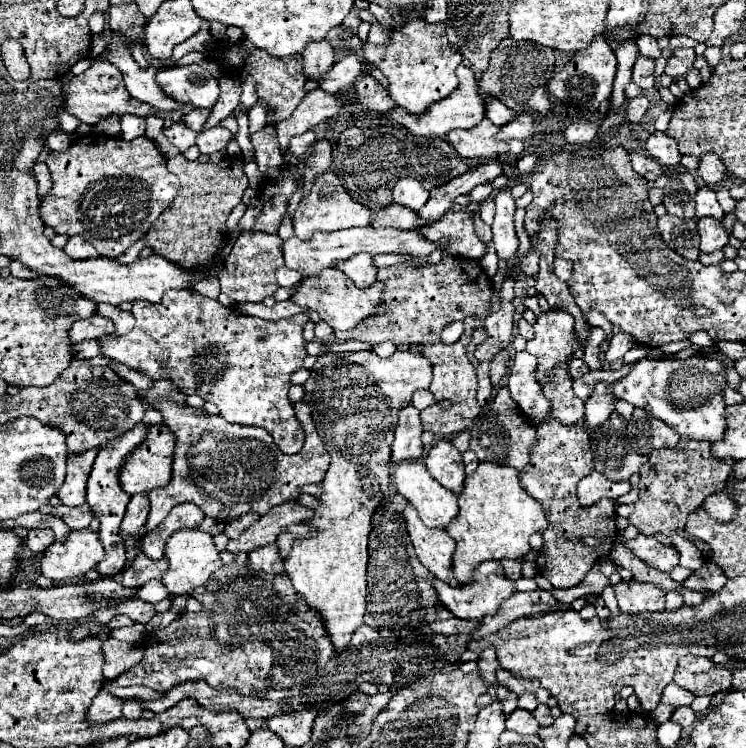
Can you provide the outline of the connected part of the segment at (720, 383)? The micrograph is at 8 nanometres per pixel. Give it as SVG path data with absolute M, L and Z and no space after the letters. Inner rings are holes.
M691 356L687 360L639 360L633 364L631 372L609 386L609 392L619 398L627 400L633 406L645 408L657 420L677 428L679 436L717 442L725 432L725 402L723 390L727 386L725 368L715 358L699 358Z

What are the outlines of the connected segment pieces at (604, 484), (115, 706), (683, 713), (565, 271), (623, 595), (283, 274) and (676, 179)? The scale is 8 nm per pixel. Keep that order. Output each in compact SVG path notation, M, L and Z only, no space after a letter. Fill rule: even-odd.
M593 470L591 474L587 474L579 484L577 484L577 498L583 506L591 506L603 498L619 498L623 494L631 492L631 482L629 480L621 480L621 482L613 482L607 476L603 476L601 472Z
M105 682L103 688L99 690L97 698L89 706L85 718L87 718L87 722L91 726L107 724L107 722L113 722L113 720L117 720L121 716L121 708L123 708L123 702L107 692L107 682Z
M681 706L675 710L675 714L671 716L673 722L677 722L679 726L683 726L685 730L691 728L691 724L697 720L697 714L691 710L691 706Z
M557 258L557 260L553 262L553 272L555 272L561 280L565 280L565 282L567 282L567 280L569 280L569 276L571 276L571 268L573 268L573 266L571 266L567 260Z
M621 580L613 586L621 612L661 612L665 610L665 590L637 580Z
M285 266L277 270L277 282L279 282L279 286L285 286L285 288L291 288L291 286L299 284L301 280L303 280L303 276L301 276L301 274L297 274L297 272L293 272L293 270L285 268Z
M679 172L671 176L671 184L667 186L667 196L663 200L669 214L679 218L693 218L693 196L697 194L697 182L689 172Z

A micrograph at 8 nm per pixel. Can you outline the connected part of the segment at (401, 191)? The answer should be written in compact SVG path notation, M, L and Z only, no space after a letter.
M411 176L401 178L395 188L393 188L393 202L419 210L423 204L427 204L429 200L429 190L423 188L423 184Z

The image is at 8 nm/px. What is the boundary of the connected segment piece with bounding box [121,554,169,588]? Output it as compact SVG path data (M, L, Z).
M139 554L121 574L121 580L125 586L143 586L145 582L153 580L153 578L161 578L163 572L169 568L167 560L149 560L147 556Z

